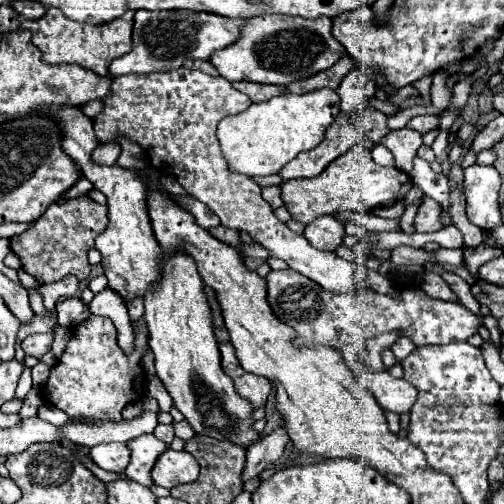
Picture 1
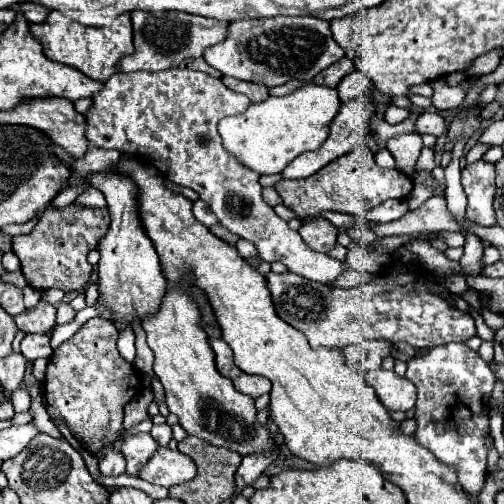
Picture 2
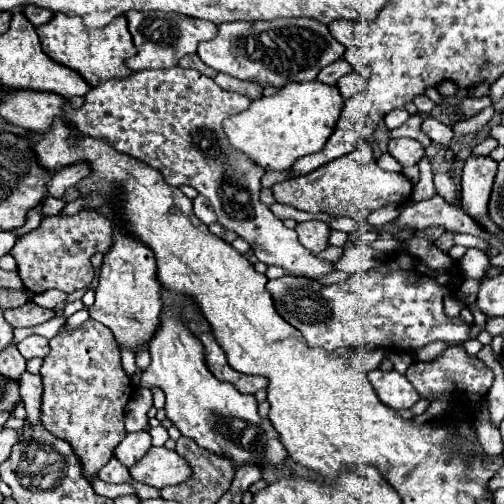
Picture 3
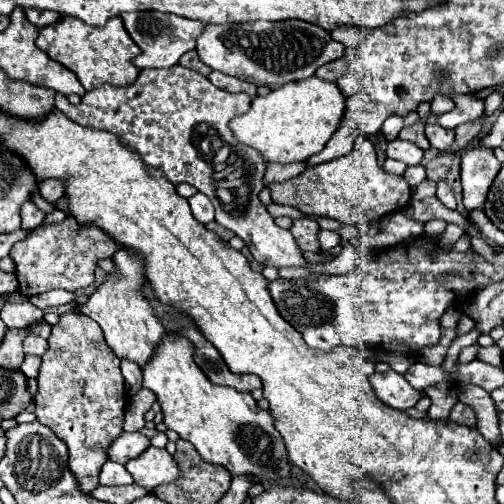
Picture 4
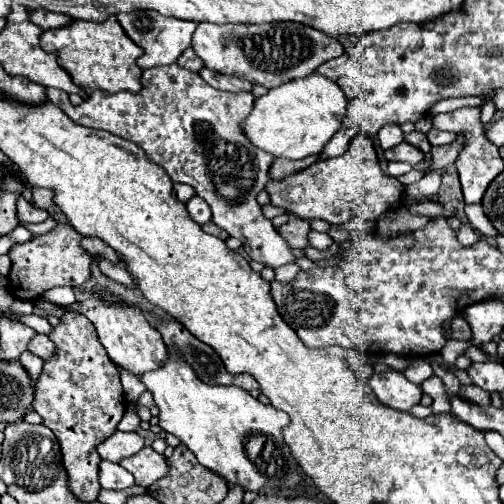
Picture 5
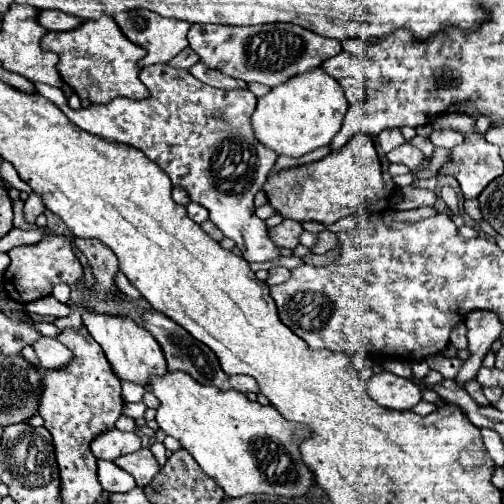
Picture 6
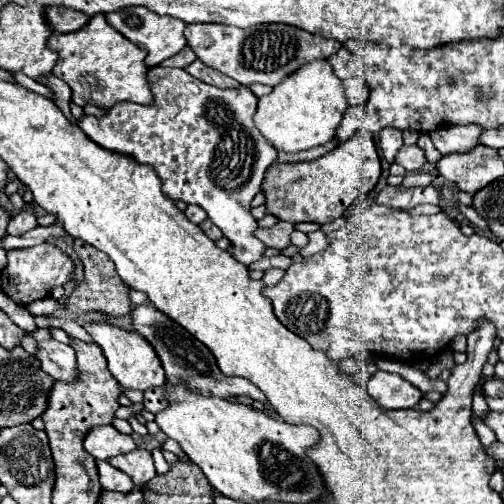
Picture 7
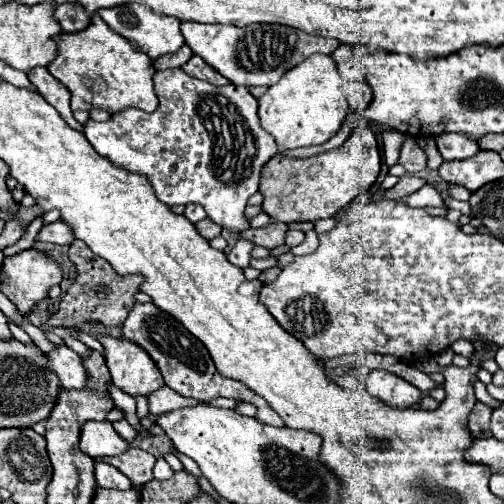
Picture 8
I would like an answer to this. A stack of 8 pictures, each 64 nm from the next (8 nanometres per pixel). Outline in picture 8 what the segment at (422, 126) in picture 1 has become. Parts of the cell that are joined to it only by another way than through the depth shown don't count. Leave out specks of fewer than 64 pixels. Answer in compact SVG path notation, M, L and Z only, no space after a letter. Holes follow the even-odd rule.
M460 134L438 136L436 144L438 144L438 150L440 150L444 160L466 160L466 158L474 156L480 150L478 142L468 140L464 136L460 136Z

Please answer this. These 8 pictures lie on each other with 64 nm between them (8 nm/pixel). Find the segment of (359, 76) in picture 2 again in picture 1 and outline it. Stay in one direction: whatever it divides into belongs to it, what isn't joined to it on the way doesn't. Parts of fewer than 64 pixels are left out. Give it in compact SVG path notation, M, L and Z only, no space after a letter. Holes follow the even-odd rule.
M356 68L352 72L348 72L348 76L344 76L342 84L338 86L338 96L340 96L340 104L342 104L342 110L348 112L348 114L354 114L362 108L364 104L364 86L366 86L368 78L366 74L356 74Z

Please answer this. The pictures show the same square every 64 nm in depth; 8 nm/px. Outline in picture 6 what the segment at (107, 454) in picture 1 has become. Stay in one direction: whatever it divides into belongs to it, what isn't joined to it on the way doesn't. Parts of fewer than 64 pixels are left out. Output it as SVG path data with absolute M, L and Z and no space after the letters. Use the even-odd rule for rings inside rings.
M98 460L98 480L106 492L130 492L136 488L136 482L128 476L128 472L106 460Z

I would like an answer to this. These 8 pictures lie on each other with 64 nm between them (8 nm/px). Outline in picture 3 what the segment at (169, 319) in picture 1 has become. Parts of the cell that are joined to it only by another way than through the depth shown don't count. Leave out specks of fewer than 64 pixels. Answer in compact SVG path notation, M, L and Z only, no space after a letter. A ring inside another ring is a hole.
M164 310L160 316L160 328L150 340L150 366L142 372L140 386L160 388L166 396L166 406L164 406L166 416L180 430L180 434L192 438L200 448L232 460L234 468L242 464L254 464L260 470L278 468L288 456L272 422L268 418L260 418L256 408L256 398L252 394L240 394L232 384L224 384L216 380L212 372L208 372L208 366L204 364L204 348L200 340L196 340L196 336L180 322L174 310Z

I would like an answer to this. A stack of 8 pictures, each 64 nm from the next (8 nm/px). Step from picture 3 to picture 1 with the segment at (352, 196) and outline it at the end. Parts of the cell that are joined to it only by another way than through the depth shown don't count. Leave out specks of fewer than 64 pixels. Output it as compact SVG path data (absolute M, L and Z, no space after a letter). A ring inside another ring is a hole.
M360 144L352 146L344 156L336 158L316 178L296 178L280 184L286 210L292 214L294 220L302 224L308 224L310 220L332 212L352 210L366 214L384 202L404 200L410 188L412 188L412 178L406 172L400 170L394 172L394 168L384 168L374 164L370 150L362 148Z

